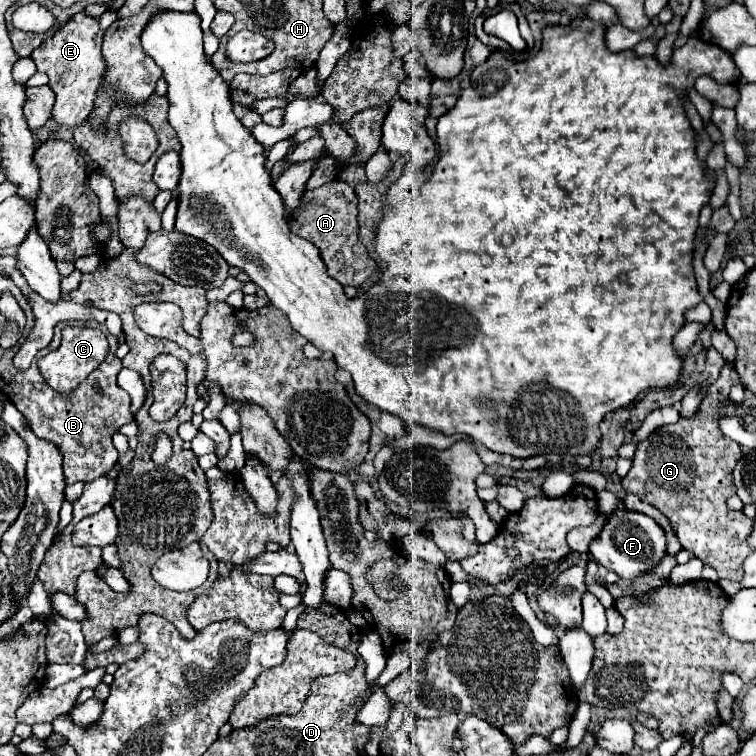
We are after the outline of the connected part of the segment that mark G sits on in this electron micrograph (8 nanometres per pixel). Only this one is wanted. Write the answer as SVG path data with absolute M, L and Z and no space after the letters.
M724 365L720 377L708 391L718 391L716 399L704 399L704 415L680 419L674 425L656 429L636 449L632 469L622 479L626 493L638 495L644 503L660 509L672 523L680 545L694 553L704 563L710 563L720 577L740 581L742 563L750 555L752 547L746 543L754 527L754 519L742 511L732 511L726 499L734 495L732 469L742 457L740 445L722 435L718 423L726 415L734 415L740 403L730 401L728 387L738 385L738 373L734 367Z

